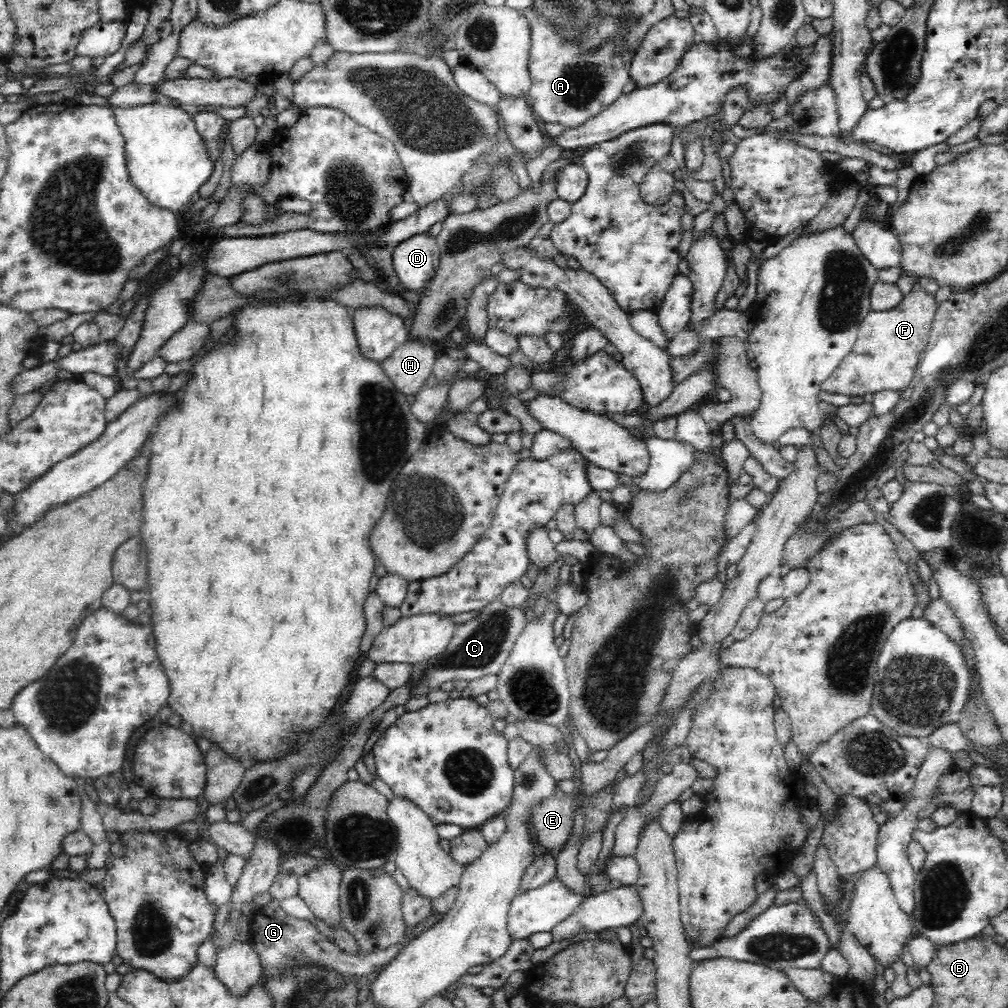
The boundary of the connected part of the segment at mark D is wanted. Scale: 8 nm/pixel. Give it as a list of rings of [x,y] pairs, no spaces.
[[[426,231],[402,240],[391,250],[391,260],[401,285],[424,291],[439,268],[437,236]]]

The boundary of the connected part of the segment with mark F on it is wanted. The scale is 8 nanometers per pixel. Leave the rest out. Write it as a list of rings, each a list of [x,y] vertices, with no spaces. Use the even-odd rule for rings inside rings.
[[[915,279],[914,290],[903,295],[897,306],[885,311],[869,310],[862,320],[858,338],[850,352],[820,386],[820,390],[834,394],[864,396],[880,391],[902,391],[914,378],[918,361],[926,348],[938,304],[923,291],[921,280]]]

